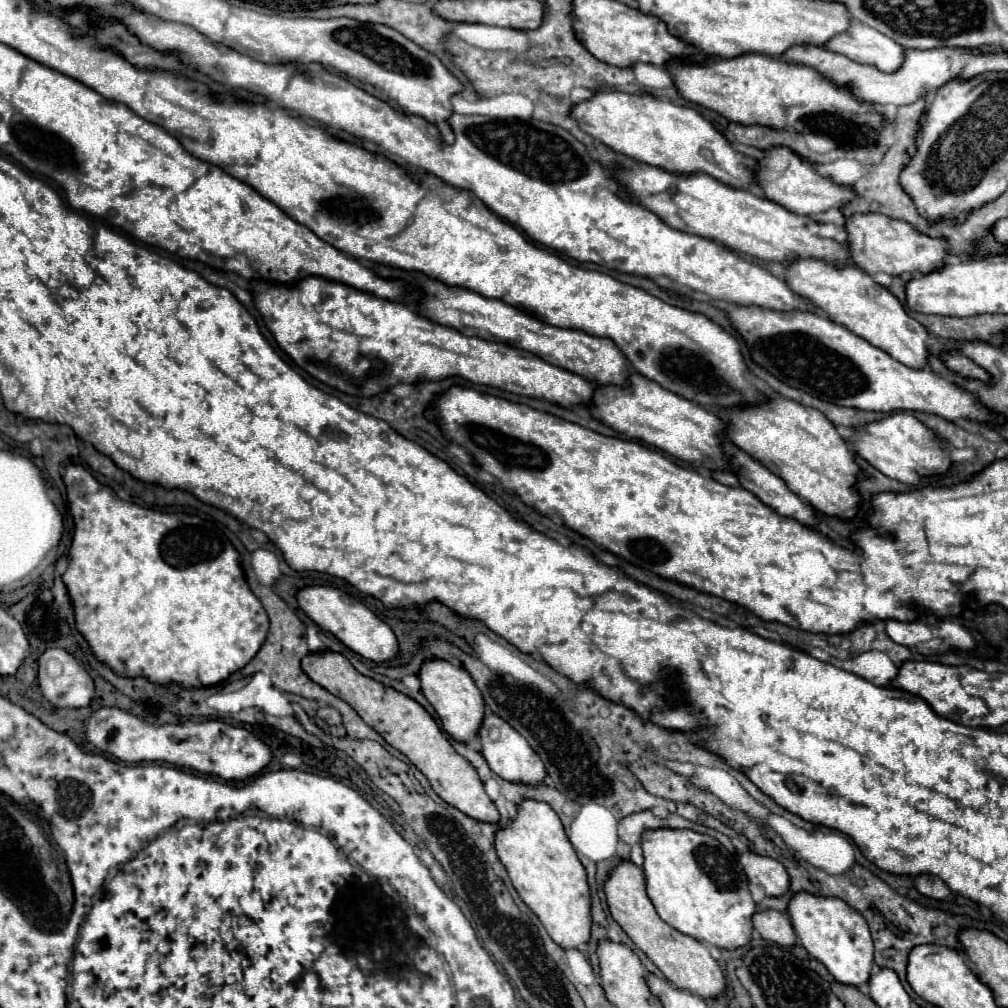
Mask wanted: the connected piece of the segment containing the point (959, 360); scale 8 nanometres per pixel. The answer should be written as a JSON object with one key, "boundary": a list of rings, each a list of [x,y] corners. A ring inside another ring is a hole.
{"boundary":[[[943,353],[941,357],[943,357],[943,361],[947,363],[947,367],[949,367],[951,371],[957,371],[957,373],[963,375],[963,377],[973,377],[973,379],[989,381],[987,371],[981,369],[981,367],[977,367],[971,359],[967,359],[967,357],[959,355],[959,353]]]}

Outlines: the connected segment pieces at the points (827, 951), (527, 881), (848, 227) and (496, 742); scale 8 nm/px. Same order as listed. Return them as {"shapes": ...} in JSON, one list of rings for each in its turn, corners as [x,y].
{"shapes":[[[[797,893],[789,903],[789,917],[799,943],[809,951],[811,957],[819,959],[839,983],[853,987],[867,985],[873,969],[873,941],[869,935],[867,921],[851,909],[845,901],[835,897],[815,897]]],[[[523,801],[519,805],[519,815],[515,821],[509,823],[509,827],[497,831],[495,837],[495,849],[499,855],[499,861],[509,873],[509,879],[513,887],[517,889],[523,903],[539,917],[541,925],[547,929],[549,937],[561,947],[561,949],[581,949],[589,943],[591,937],[591,891],[587,883],[587,871],[577,859],[575,849],[571,847],[571,841],[567,839],[565,827],[557,813],[547,805],[539,801]]],[[[855,213],[851,217],[845,217],[845,231],[851,263],[861,267],[869,275],[875,275],[879,271],[889,275],[929,273],[933,269],[939,269],[947,255],[947,245],[943,239],[929,239],[909,223],[891,219],[881,213]]],[[[485,715],[483,719],[483,727],[479,731],[479,743],[481,743],[481,755],[485,757],[487,765],[505,781],[511,783],[523,783],[523,785],[531,785],[531,787],[539,787],[543,785],[547,771],[543,761],[539,759],[539,755],[529,747],[529,743],[523,739],[523,735],[519,735],[507,721],[503,721],[497,715]]]]}

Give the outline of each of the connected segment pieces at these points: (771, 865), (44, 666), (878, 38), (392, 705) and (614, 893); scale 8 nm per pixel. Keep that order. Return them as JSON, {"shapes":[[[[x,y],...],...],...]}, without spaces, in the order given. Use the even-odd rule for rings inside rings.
{"shapes":[[[[739,853],[739,863],[753,885],[761,885],[767,897],[781,897],[789,891],[789,875],[787,869],[771,859],[771,857],[761,857],[757,853]]],[[[47,649],[39,657],[39,689],[55,707],[85,707],[95,693],[93,679],[65,649]]],[[[857,19],[851,21],[847,31],[835,35],[823,47],[827,51],[841,53],[857,63],[875,65],[885,73],[897,71],[903,63],[903,53],[905,53],[905,49],[891,37],[859,23]]],[[[325,651],[325,653],[311,653],[303,661],[303,671],[309,679],[313,679],[317,685],[333,693],[335,697],[349,703],[355,713],[373,727],[393,749],[401,751],[431,783],[433,791],[449,805],[457,807],[461,813],[469,815],[475,821],[483,823],[499,823],[499,811],[493,805],[493,801],[487,797],[485,787],[477,775],[477,771],[471,767],[467,759],[463,759],[447,737],[441,733],[433,717],[413,699],[407,695],[381,685],[375,679],[369,679],[361,675],[341,653]]],[[[623,861],[607,879],[605,893],[607,893],[607,903],[613,919],[631,937],[631,941],[659,967],[659,971],[665,975],[665,979],[673,987],[699,995],[705,1001],[715,1001],[717,997],[725,995],[727,985],[725,985],[725,975],[719,963],[711,957],[709,949],[703,943],[669,927],[657,915],[651,899],[647,897],[645,875],[639,867],[635,867],[631,861]]]]}

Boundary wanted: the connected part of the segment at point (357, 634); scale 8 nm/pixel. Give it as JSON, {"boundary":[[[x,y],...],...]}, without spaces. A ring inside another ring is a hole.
{"boundary":[[[307,587],[297,593],[299,607],[307,613],[311,621],[315,621],[323,631],[333,633],[345,647],[351,651],[359,653],[361,657],[375,661],[375,663],[385,663],[393,661],[399,653],[399,643],[395,633],[387,623],[383,623],[373,611],[369,611],[363,603],[353,599],[349,593],[335,589],[335,587]]]}

